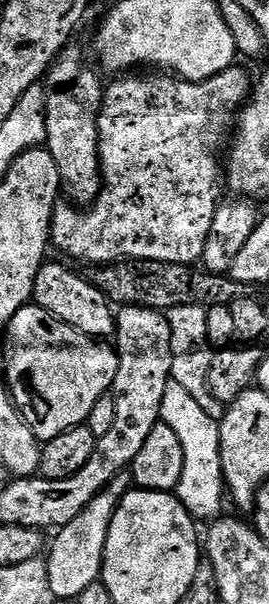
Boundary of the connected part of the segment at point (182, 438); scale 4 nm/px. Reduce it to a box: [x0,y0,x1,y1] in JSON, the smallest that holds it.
[161,380,226,520]

